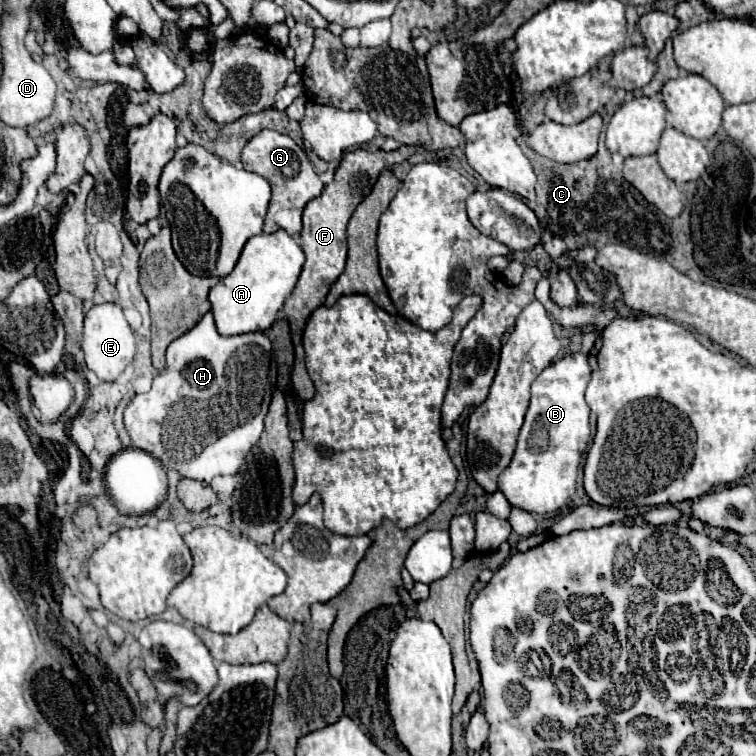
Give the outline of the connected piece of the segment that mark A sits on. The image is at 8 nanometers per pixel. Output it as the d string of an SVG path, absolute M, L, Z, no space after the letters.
M286 230L252 236L246 242L236 268L210 290L210 304L218 332L222 336L234 336L268 330L284 300L292 294L304 260L304 250L290 234L286 234Z

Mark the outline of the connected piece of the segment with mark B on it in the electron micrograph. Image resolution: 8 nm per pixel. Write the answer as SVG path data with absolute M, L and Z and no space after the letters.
M576 352L550 364L532 382L532 400L518 436L514 458L498 476L498 490L512 506L544 516L566 506L574 494L580 456L590 440L590 408L584 400L584 390L590 379L588 358Z

